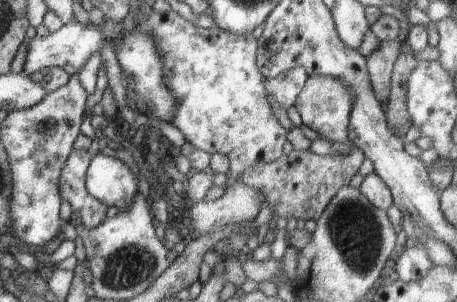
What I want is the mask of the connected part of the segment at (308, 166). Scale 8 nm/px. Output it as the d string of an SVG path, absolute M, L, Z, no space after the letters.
M358 147L333 155L317 155L310 150L293 149L269 163L256 161L241 172L240 180L263 192L266 205L274 207L274 218L282 216L286 219L317 221L339 188L350 184L364 159L364 153Z

